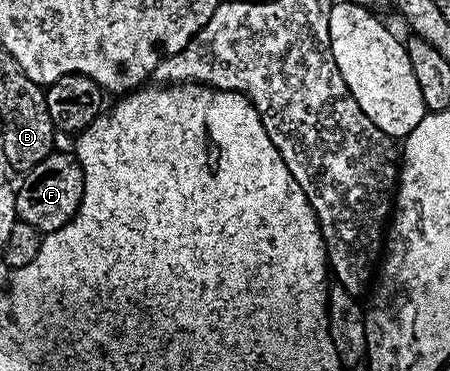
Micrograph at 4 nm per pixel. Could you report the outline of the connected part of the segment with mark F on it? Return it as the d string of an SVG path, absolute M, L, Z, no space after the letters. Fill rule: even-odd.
M54 149L50 155L43 157L39 165L24 172L21 187L17 192L17 218L22 223L31 225L36 231L48 233L63 229L75 217L85 192L83 169L79 165L76 154L69 155L61 149Z

